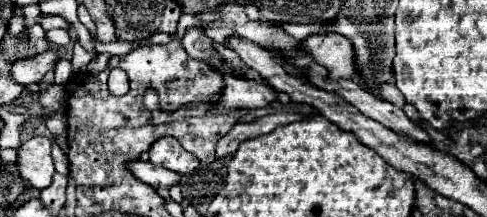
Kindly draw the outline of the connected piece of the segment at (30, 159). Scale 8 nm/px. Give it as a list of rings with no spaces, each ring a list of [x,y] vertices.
[[[32,137],[22,143],[18,151],[20,175],[36,189],[44,189],[54,179],[54,161],[52,161],[52,141],[48,137]]]

